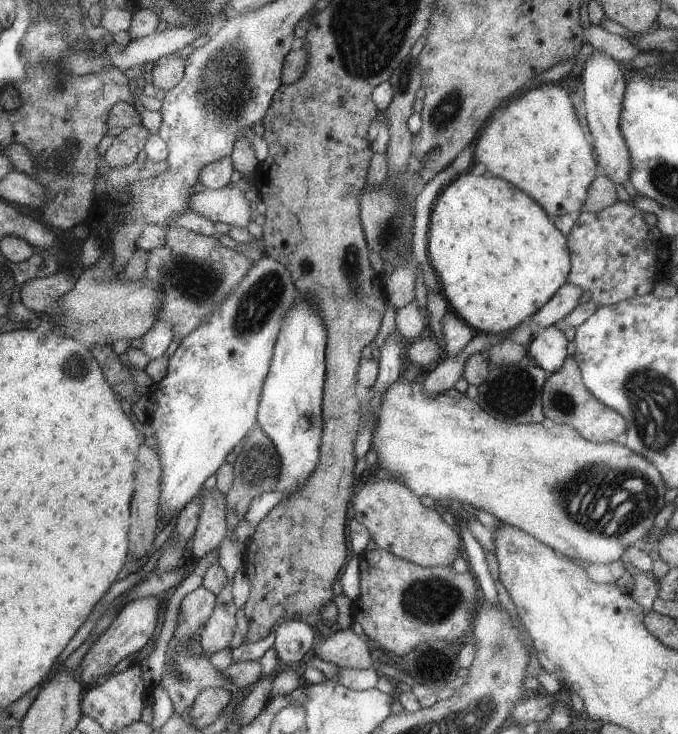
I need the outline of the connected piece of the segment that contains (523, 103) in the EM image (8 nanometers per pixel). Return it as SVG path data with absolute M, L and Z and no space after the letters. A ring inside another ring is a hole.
M556 82L542 84L505 102L481 132L474 156L475 162L482 162L489 174L511 182L532 200L539 201L554 220L562 215L580 214L587 192L598 176L597 160L576 118L572 100Z

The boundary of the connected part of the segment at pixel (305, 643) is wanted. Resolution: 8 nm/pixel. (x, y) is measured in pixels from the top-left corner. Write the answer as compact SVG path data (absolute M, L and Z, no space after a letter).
M294 619L280 624L276 630L274 647L280 660L290 665L304 658L312 648L314 638L314 626L304 619Z

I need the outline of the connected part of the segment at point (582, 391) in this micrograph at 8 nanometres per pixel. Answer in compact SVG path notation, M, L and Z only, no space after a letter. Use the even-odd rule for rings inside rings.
M572 355L565 358L562 368L549 373L543 386L542 402L546 417L555 423L572 425L588 441L602 443L608 440L622 440L623 436L620 434L627 430L627 422L623 416L600 402L584 384L582 368Z

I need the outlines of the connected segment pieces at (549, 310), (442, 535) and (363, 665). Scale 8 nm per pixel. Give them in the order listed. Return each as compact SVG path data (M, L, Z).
M566 282L531 318L543 330L558 324L579 305L582 294L584 291L579 286Z
M372 472L364 476L362 489L352 502L355 517L370 531L377 547L421 567L451 566L460 554L458 534L440 518L436 510L422 506L419 496L402 482Z
M351 628L340 629L333 636L328 637L316 650L318 658L335 664L340 669L367 669L372 667L370 650L363 639L363 636L355 634Z

